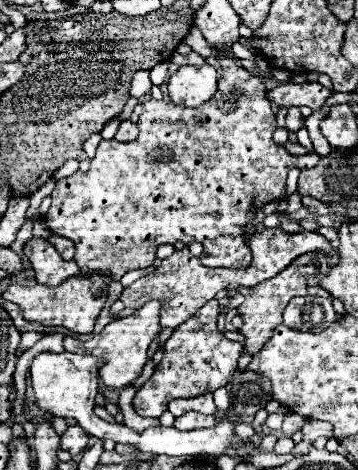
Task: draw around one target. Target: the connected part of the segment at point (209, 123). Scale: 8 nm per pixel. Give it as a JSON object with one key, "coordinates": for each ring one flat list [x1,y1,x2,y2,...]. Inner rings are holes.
{"coordinates":[[217,55,217,59,219,59,219,63,221,63,221,69,223,69,223,77,219,79,219,85,217,85,217,93,213,95,213,99,209,99,207,103,203,103,203,105,199,105,197,109,185,109,185,107,179,107,179,105,173,105,173,103,169,103,169,101,153,101,153,99,147,99,147,101,143,101,143,113,139,115,139,121,137,121,137,125,139,125,139,137,135,139,135,141,131,141,131,143,119,143,119,141,115,141,115,139,111,139,111,141,101,141,99,143,99,149,97,149,97,155,95,155,95,159,91,161,91,167,89,167,89,171,87,173,81,173,81,171,77,171,77,173,73,173,71,177,65,177,65,179,59,179,57,181,57,185,55,185,55,189,53,189,53,193,51,193,51,199,53,199,53,203,51,203,51,207,49,207,49,211,45,213,45,225,49,227,49,231,51,233,55,233,55,235,59,235,59,237,67,237,67,239,71,239,73,243,75,243,75,261,77,261,77,265,81,267,81,271,83,273,87,273,87,275,93,275,93,273,99,273,99,275,109,275,109,277,113,277,113,281,119,281,129,269,139,269,139,267,149,267,151,263,153,263,153,259,155,259,155,249,159,247,159,245,163,245,163,243,167,243,167,245,175,245,177,241,183,241,185,245,189,245,189,243,193,243,193,241,199,241,205,249,203,249,203,255,201,255,201,263,203,265,207,265,207,267,229,267,229,269,241,269,241,267,249,267,251,265,251,253,233,253,233,251,229,251,229,253,223,253,223,239,241,239,241,235,243,235,243,229,245,229,245,225,241,225,241,223,245,223,245,219,241,219,241,217,237,217,237,213,247,213,255,203,257,203,257,207,263,207,263,205,267,205,267,203,271,203,271,201,281,201,281,199,285,199,285,189,287,189,287,185,285,185,285,181,287,181,287,173,289,173,289,165,291,165,291,161,293,161,293,157,295,155,291,155,283,145,277,145,275,141,273,141,273,131,277,129,277,123,275,123,275,113,273,113,273,107,271,107,271,101,267,99,267,89,265,89,265,83,263,83,263,79,261,77,251,77,251,73,249,71,245,71,237,61,231,61,229,57,225,57,225,55]]}

